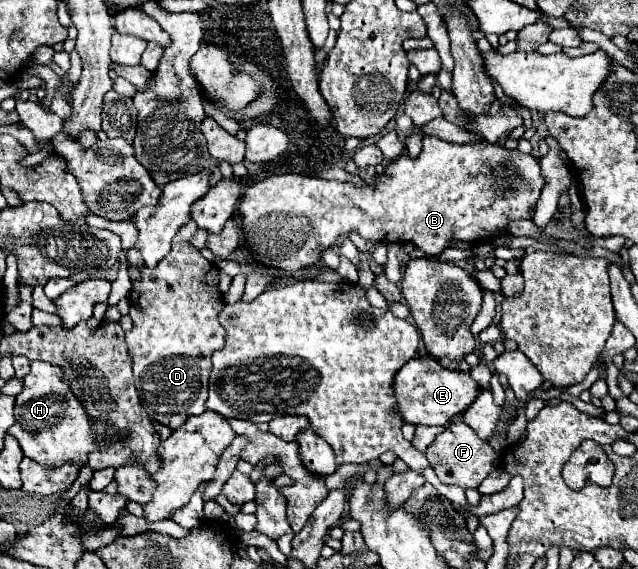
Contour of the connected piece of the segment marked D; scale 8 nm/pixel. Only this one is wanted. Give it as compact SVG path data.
M189 220L173 238L173 248L167 254L167 258L163 258L153 268L145 266L141 252L137 248L131 248L127 252L131 268L135 268L141 274L141 280L131 282L129 316L133 320L133 328L131 332L127 332L127 338L125 338L133 358L135 386L137 386L143 410L147 410L147 414L155 422L173 430L179 428L187 420L187 416L203 414L209 376L213 370L211 354L215 350L221 350L225 344L225 330L219 324L219 312L225 306L223 294L219 292L219 268L211 264L209 260L205 260L201 252L191 244L193 230L197 230L195 220Z

